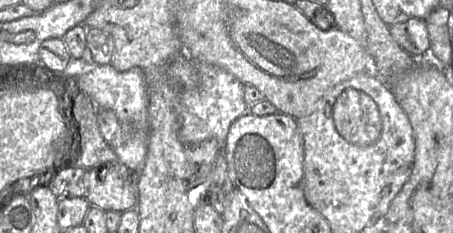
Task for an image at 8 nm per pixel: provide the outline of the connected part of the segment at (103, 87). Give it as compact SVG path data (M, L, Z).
M71 57L63 73L96 106L100 109L113 111L121 123L131 126L132 136L113 150L121 164L125 165L131 172L138 172L146 159L149 141L148 94L143 71L140 68L132 68L120 72L111 64L87 63L82 59Z

